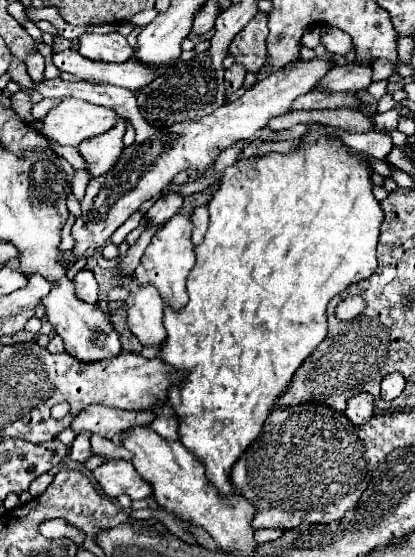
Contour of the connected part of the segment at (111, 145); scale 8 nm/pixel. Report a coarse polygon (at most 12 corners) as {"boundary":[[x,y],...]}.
{"boundary":[[128,119],[78,147],[88,173],[98,177],[124,151],[122,137]]}

